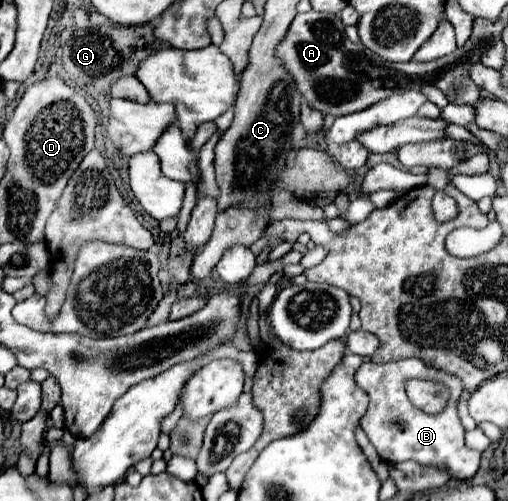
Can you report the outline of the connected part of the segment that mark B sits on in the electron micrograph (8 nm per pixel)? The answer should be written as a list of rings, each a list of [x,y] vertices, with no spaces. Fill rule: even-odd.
[[[402,359],[390,363],[362,363],[356,373],[356,383],[368,393],[370,405],[364,417],[360,419],[360,427],[364,429],[370,443],[378,449],[378,455],[386,463],[402,463],[402,461],[418,461],[422,465],[446,465],[452,475],[458,479],[468,479],[478,471],[480,453],[472,451],[464,443],[464,427],[456,413],[456,401],[462,395],[462,379],[450,375],[442,369],[426,365],[420,359]],[[408,379],[432,379],[442,381],[448,389],[454,389],[454,401],[438,415],[428,415],[416,409],[408,397],[404,383]]]

